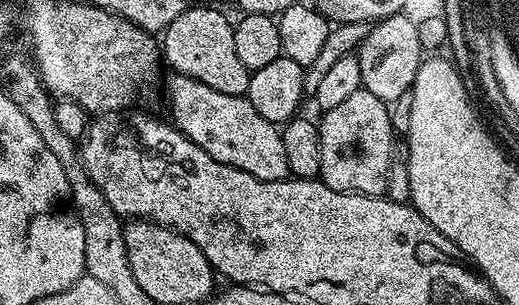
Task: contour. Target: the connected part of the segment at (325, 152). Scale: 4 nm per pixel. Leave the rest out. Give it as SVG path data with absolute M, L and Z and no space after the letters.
M357 89L344 103L325 110L320 131L320 180L337 193L363 193L380 197L386 191L388 163L396 134L388 119L387 102L376 99L367 89Z

